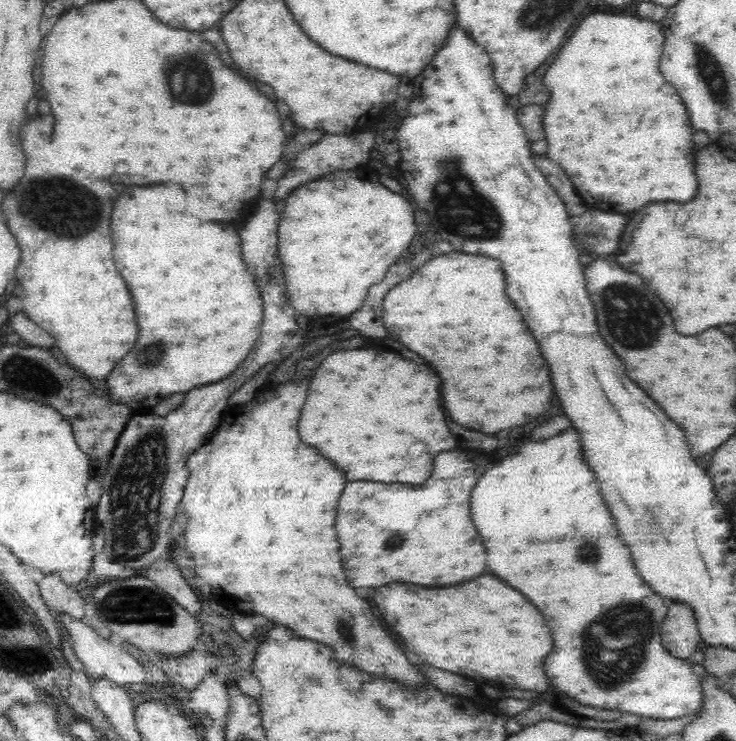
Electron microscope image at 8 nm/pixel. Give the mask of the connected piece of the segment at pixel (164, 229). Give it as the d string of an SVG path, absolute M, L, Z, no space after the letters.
M148 184L148 186L130 186L126 192L122 192L122 196L116 200L114 204L114 214L112 214L112 238L114 238L114 262L120 270L120 274L124 276L132 298L136 302L136 314L138 314L138 322L140 322L140 338L134 346L134 350L114 368L112 374L108 374L108 384L110 384L110 394L112 394L113 402L128 405L132 410L148 410L154 408L154 404L174 392L186 392L192 386L198 384L206 384L210 380L222 380L224 376L228 376L232 370L238 368L240 362L244 362L244 358L248 356L248 352L254 348L258 336L260 336L260 328L262 328L262 296L256 290L254 278L252 274L246 270L244 262L242 262L242 254L240 254L240 238L236 228L228 226L222 228L220 224L214 222L206 222L206 220L198 220L192 218L192 214L188 214L186 210L186 192L176 186L176 184Z

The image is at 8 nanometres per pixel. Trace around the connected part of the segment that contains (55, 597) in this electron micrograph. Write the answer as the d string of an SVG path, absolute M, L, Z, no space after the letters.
M47 574L39 583L42 601L52 611L54 619L59 622L60 614L68 613L74 619L81 619L84 615L86 601L80 596L77 586L65 584L65 581L56 574Z

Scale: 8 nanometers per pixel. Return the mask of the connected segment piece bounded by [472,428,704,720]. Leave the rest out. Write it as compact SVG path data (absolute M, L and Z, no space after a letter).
M566 428L560 434L556 434L552 438L546 438L546 440L530 440L526 444L520 444L512 454L504 456L502 460L490 462L488 468L484 470L484 474L480 476L480 480L474 485L472 520L474 520L480 536L484 538L484 546L486 546L486 552L488 552L488 570L492 574L496 574L498 578L506 580L516 590L520 590L544 614L546 624L550 626L552 636L554 636L554 650L546 658L546 674L548 674L552 684L558 684L558 690L566 692L564 694L566 698L570 694L572 698L580 700L582 704L590 704L590 706L606 708L606 710L632 712L632 714L656 720L670 720L700 712L702 704L704 704L700 676L692 671L689 662L672 656L663 646L660 628L669 609L667 600L662 600L656 592L652 592L644 579L637 574L631 552L618 538L615 519L606 508L602 496L600 496L600 487L596 475L586 463L584 454L580 452L580 434L574 428Z

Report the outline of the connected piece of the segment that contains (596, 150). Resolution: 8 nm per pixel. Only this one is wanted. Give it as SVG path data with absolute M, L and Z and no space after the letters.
M590 14L584 18L584 22L578 26L578 30L572 34L572 38L562 46L558 58L546 72L544 84L552 92L550 104L546 108L544 116L544 130L546 130L546 140L548 140L548 158L558 162L558 166L570 176L576 194L584 200L588 208L598 208L602 212L616 212L616 214L626 214L640 210L648 204L654 202L688 202L692 196L698 192L698 182L694 176L694 166L696 158L692 154L694 142L692 142L692 122L688 118L688 110L684 108L684 102L680 100L678 92L660 92L660 90L670 90L672 84L664 80L664 76L658 70L658 60L662 56L662 30L660 24L648 22L648 20L638 20L634 16L624 16L624 14Z

